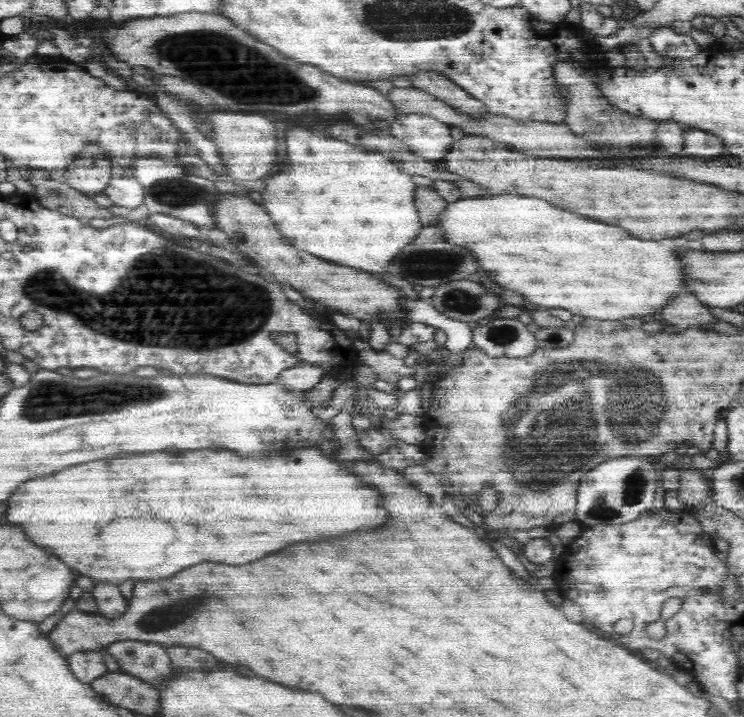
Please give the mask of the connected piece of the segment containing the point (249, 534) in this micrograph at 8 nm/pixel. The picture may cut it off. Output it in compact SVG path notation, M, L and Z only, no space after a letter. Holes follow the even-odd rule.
M196 450L196 452L180 452L180 454L146 452L146 454L126 454L122 458L104 458L104 460L84 462L84 464L76 464L76 466L64 468L60 472L54 472L54 474L34 476L30 480L24 480L4 500L6 510L4 510L2 520L6 526L18 528L30 544L40 546L48 554L56 554L60 562L64 562L70 568L76 568L80 574L96 578L96 582L110 581L119 584L127 579L154 578L156 580L160 576L170 576L172 572L178 572L180 568L186 568L188 564L194 564L196 560L224 560L228 564L242 564L244 560L254 560L256 556L264 556L264 552L272 552L272 550L280 548L280 544L286 544L288 540L300 540L300 536L316 536L316 532L338 532L340 528L356 528L356 524L376 524L376 516L380 516L380 514L372 508L372 500L376 500L376 496L372 496L372 492L364 492L362 488L356 488L356 484L352 484L352 480L348 480L348 476L344 476L342 472L336 472L336 468L332 468L332 462L328 458L316 456L316 452L304 452L304 456L292 456L292 460L250 460L250 458L246 460L246 458L234 456L232 452L214 452L214 450ZM116 518L152 518L152 520L168 522L176 532L176 540L164 548L164 562L158 566L150 566L150 568L120 568L118 566L118 552L104 552L104 536L102 536L102 530Z

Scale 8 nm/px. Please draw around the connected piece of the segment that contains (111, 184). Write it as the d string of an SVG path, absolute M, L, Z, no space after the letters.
M131 174L109 178L103 192L116 205L136 208L145 198L144 188Z

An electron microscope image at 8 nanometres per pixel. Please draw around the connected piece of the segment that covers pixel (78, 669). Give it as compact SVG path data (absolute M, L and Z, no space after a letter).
M102 650L76 652L72 656L67 656L65 662L74 679L89 685L92 680L107 673L104 658L105 655Z

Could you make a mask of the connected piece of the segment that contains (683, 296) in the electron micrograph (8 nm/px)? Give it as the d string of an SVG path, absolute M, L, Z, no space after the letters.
M676 292L672 298L664 300L660 306L660 316L670 322L670 325L677 325L682 330L696 325L708 325L716 318L710 318L709 312L694 296L688 296L686 292Z

